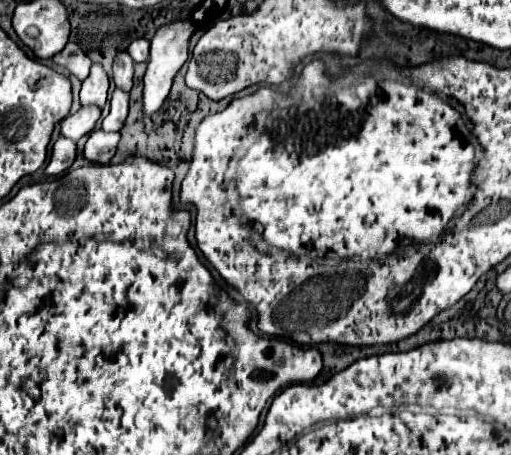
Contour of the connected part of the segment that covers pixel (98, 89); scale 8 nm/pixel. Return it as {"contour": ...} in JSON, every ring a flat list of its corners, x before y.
{"contour":[[95,63,91,67,91,75,83,81,81,87,81,105,97,105,103,107,107,101,107,89,109,89,109,77,103,71,103,67,99,63]]}

